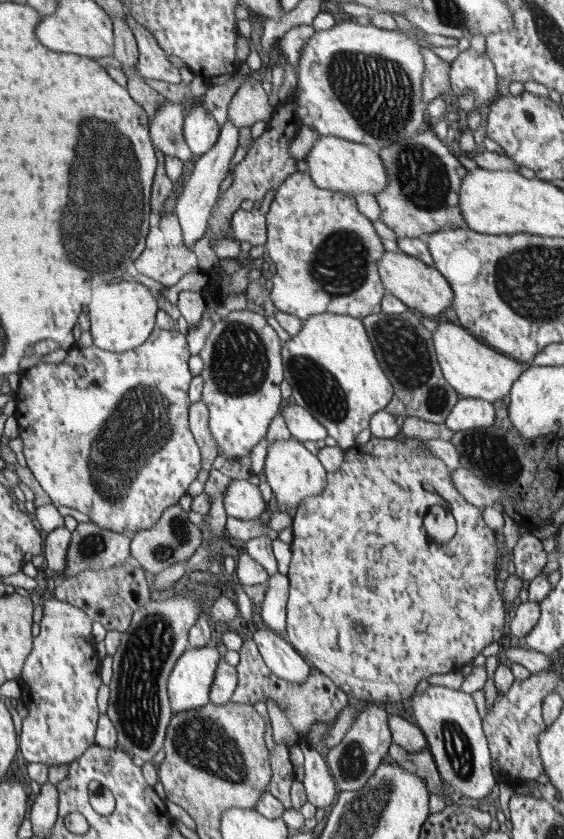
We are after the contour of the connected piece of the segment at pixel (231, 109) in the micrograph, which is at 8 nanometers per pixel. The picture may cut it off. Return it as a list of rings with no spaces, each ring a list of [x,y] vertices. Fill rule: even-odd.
[[[246,79],[232,97],[231,102],[229,102],[227,110],[228,121],[232,121],[240,129],[242,127],[252,127],[253,124],[260,122],[260,120],[269,121],[274,108],[268,103],[269,94],[264,90],[264,86],[265,84],[261,81]]]

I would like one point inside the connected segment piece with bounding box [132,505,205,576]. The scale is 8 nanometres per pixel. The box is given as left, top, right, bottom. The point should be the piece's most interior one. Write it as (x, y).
(175, 538)

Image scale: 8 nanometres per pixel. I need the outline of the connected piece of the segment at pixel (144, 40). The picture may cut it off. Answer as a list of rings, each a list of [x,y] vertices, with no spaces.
[[[134,20],[130,21],[129,27],[134,29],[133,33],[139,48],[139,59],[135,64],[137,73],[144,78],[162,80],[170,84],[181,82],[178,68],[170,63],[167,52],[160,48],[154,35]]]

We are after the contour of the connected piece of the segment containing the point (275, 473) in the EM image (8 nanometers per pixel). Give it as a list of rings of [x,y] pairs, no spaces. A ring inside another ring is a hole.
[[[294,438],[290,440],[275,440],[269,444],[263,472],[266,482],[271,486],[274,502],[294,511],[297,506],[309,496],[316,496],[324,490],[327,471],[320,459],[312,454],[301,442]]]

